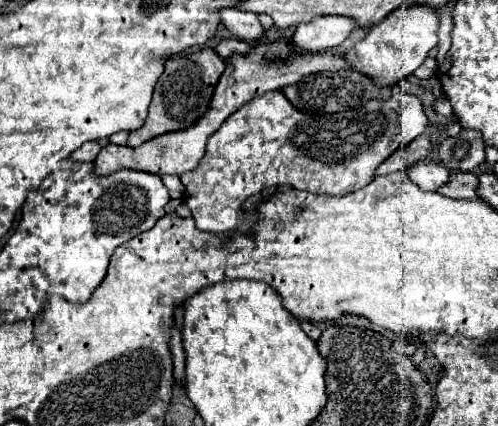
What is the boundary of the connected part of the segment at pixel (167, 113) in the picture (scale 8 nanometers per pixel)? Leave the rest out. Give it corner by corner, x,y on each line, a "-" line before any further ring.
207,47
193,49
183,55
171,57
165,63
165,71
155,85
147,121
139,131
129,133
127,145
139,147
141,143
145,143
153,137
159,137
163,133
171,133
171,131
179,131
179,129
187,129
187,127
195,125
197,119
203,117
205,111
209,109
215,85
217,85
219,77
223,75
223,71
225,71
225,59
221,59
213,49
207,49

